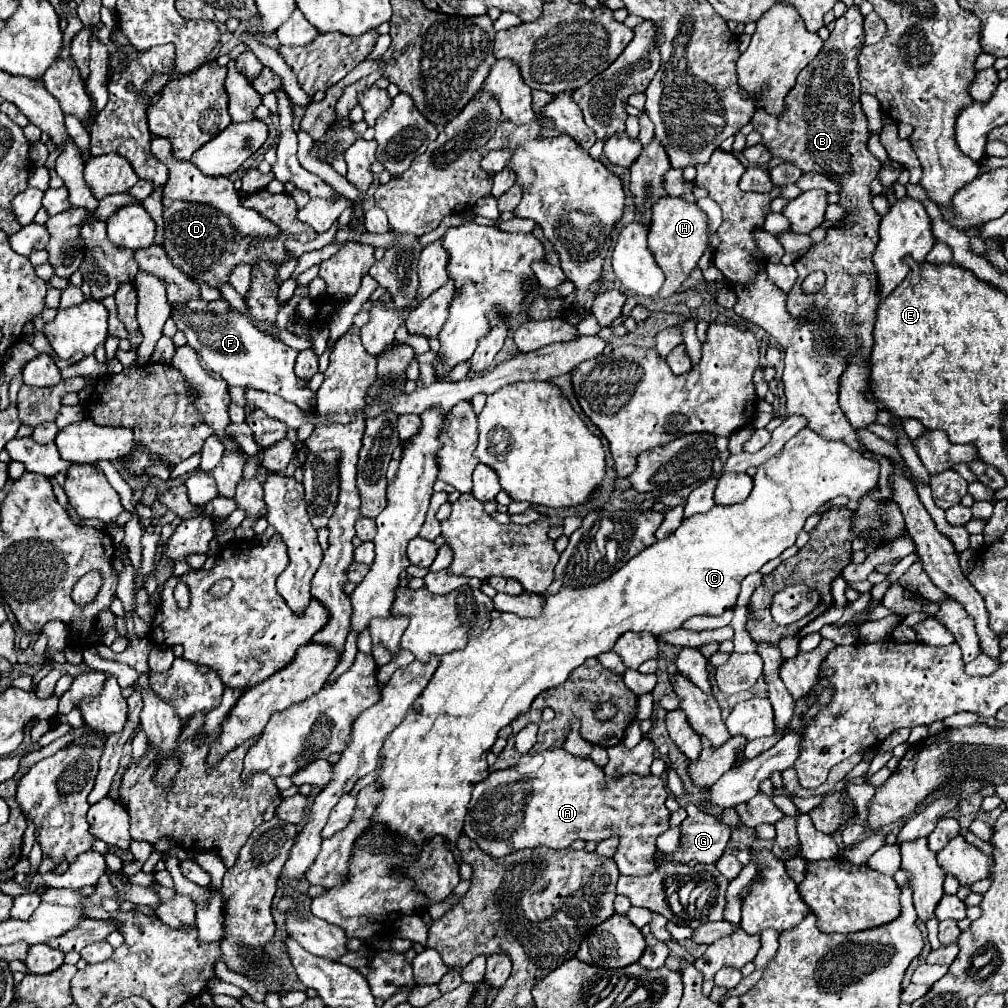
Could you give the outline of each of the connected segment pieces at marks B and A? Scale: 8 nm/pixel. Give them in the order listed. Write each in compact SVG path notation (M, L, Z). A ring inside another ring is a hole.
M852 6L846 10L846 14L842 18L838 18L834 22L834 28L828 36L828 40L824 40L822 50L818 52L818 56L798 74L796 86L790 90L790 94L786 96L786 112L780 118L774 118L770 114L766 114L764 110L756 110L752 124L754 130L762 134L764 138L764 146L772 152L772 156L782 158L786 162L796 164L800 170L812 170L812 172L820 172L830 180L836 180L842 190L840 190L840 206L846 208L850 214L846 216L846 226L844 228L828 228L828 236L818 242L814 246L814 250L806 252L802 258L796 260L796 272L798 272L798 280L794 284L794 288L788 294L788 310L792 316L802 316L806 312L814 312L818 310L820 316L824 316L836 330L834 338L836 338L836 352L840 356L854 356L854 354L862 354L862 356L870 356L872 352L872 330L874 330L874 322L876 322L876 306L880 302L878 298L878 282L876 282L876 272L874 272L874 264L872 264L872 254L874 248L878 244L878 224L880 224L880 216L876 214L876 210L872 208L872 196L870 196L870 182L876 178L878 170L880 170L880 162L870 154L866 142L868 142L868 120L866 114L860 108L860 80L858 80L858 52L862 48L862 14L858 10L858 6ZM822 270L826 274L826 282L818 292L806 294L802 290L802 282L808 274Z
M564 748L546 750L538 754L522 756L510 768L490 772L472 790L472 800L468 804L468 814L464 822L464 834L470 836L482 852L492 858L504 858L516 850L548 846L548 848L568 848L576 838L582 840L604 840L608 836L618 836L618 852L614 860L620 874L644 876L656 868L654 852L656 838L668 830L670 810L664 806L666 786L660 776L636 776L626 774L620 780L604 784L604 770L600 770L592 760L582 760L568 754Z

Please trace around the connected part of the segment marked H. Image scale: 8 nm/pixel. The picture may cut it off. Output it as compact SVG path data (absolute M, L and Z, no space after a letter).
M660 198L652 206L652 226L648 232L648 248L654 254L658 266L666 274L666 282L662 290L654 296L654 300L664 300L672 296L678 286L688 278L688 274L698 266L698 260L708 248L708 218L706 214L694 204L684 198Z

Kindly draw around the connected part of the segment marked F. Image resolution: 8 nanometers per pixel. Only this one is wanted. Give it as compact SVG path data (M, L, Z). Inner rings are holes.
M200 296L190 298L186 306L172 306L170 318L176 322L178 330L186 334L188 344L196 352L200 352L200 358L206 362L206 366L218 376L222 376L228 386L250 386L256 390L278 394L284 400L298 404L301 410L314 410L316 393L310 388L300 388L296 384L294 360L298 352L286 346L282 340L262 334L256 326L252 326L252 322L244 314L232 310L226 300L218 298L206 302Z

